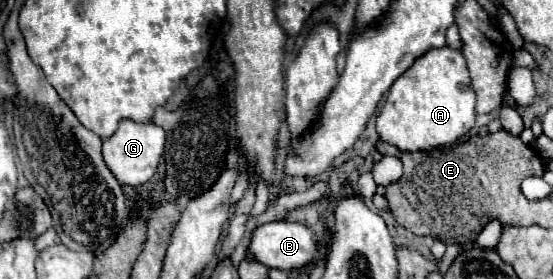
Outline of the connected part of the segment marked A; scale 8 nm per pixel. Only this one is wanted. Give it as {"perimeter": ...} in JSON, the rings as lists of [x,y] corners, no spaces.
{"perimeter":[[[433,47],[391,85],[377,117],[377,133],[401,151],[427,151],[455,143],[475,125],[475,115],[475,93],[463,53]]]}

